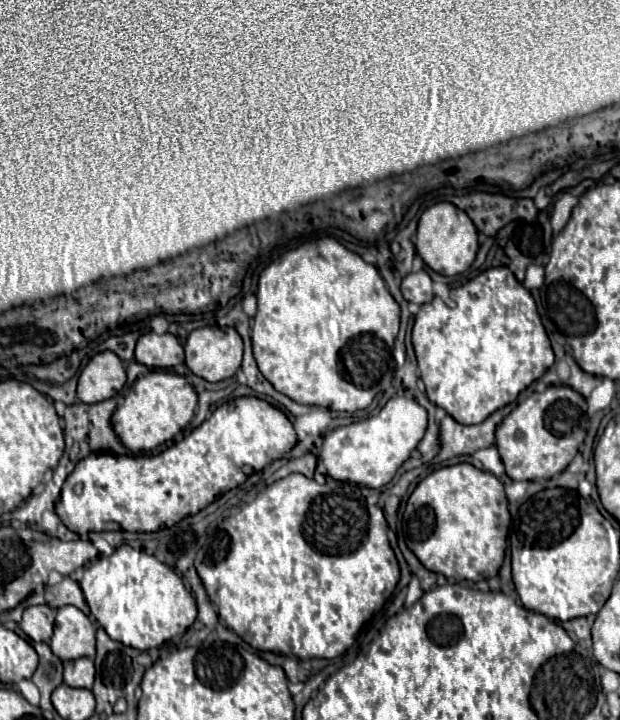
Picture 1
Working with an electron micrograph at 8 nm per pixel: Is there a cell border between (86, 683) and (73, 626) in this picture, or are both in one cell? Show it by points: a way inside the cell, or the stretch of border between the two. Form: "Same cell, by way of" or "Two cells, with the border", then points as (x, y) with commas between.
Two cells, with the border (63, 662), (73, 661), (74, 659), (81, 659), (82, 657), (89, 657), (91, 660), (93, 660)

